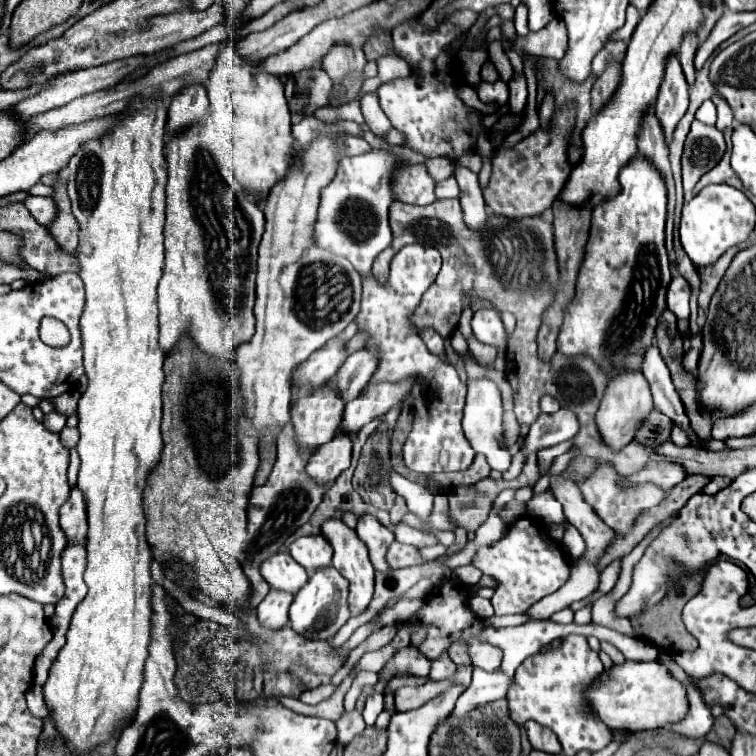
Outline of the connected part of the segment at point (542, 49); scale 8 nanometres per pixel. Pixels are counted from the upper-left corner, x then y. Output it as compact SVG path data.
M554 17L544 29L530 33L526 37L514 37L512 49L516 53L526 53L534 57L550 57L550 59L562 59L568 49L568 35L566 25L560 17Z

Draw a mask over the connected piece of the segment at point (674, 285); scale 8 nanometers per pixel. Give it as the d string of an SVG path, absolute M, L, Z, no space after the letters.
M674 277L670 283L670 293L668 293L668 309L674 309L674 315L678 319L688 317L688 297L690 297L690 287L682 277Z

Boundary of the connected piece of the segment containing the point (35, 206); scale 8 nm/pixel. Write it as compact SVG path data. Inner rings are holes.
M28 197L24 201L24 205L28 207L28 211L32 213L32 217L40 223L40 225L50 225L56 215L58 215L58 205L52 197Z

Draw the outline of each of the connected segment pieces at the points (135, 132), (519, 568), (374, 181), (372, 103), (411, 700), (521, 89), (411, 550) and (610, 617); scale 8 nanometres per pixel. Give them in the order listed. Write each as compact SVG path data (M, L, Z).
M162 97L156 99L142 99L142 101L132 101L130 115L124 117L116 125L116 129L98 139L90 141L88 145L82 145L82 149L70 159L68 163L68 197L72 201L72 213L80 225L80 243L78 243L78 257L80 257L80 277L84 281L86 289L86 305L80 317L80 333L82 333L82 349L84 349L84 369L88 377L88 387L80 397L78 403L78 431L80 431L80 441L76 445L78 455L82 459L80 473L78 473L78 489L84 495L86 503L86 513L88 513L88 539L86 539L86 553L88 553L88 565L84 571L84 583L88 585L88 595L82 599L82 603L76 607L70 629L66 633L66 645L60 649L56 661L52 663L52 669L48 673L48 681L44 685L44 701L50 711L50 717L54 721L54 727L64 741L66 749L70 755L88 755L96 751L98 747L106 745L112 737L116 737L118 731L122 731L132 717L136 715L138 709L138 695L140 695L140 685L144 683L144 663L148 659L148 649L152 641L152 573L150 573L150 563L152 563L152 549L146 541L146 515L142 507L142 495L144 495L144 485L148 485L148 477L152 475L154 467L160 461L160 453L164 449L162 435L160 435L160 419L162 419L162 383L164 383L164 353L158 345L158 307L156 307L156 285L162 277L162 265L164 265L164 237L162 237L162 227L164 227L164 187L166 187L166 159L164 159L164 135L166 135L166 103Z
M520 517L507 531L500 541L480 547L472 557L472 565L498 581L492 597L494 615L526 613L536 601L560 589L570 577L566 553L560 553L558 543L544 535L544 531L538 531L538 525L530 525L528 517Z
M372 149L370 153L342 159L336 177L322 191L314 241L330 253L346 257L362 275L370 273L374 257L392 243L388 207L394 201L394 195L388 177L392 177L396 163L400 163L400 159L384 149Z
M376 93L364 95L362 101L360 101L360 107L362 107L362 115L364 115L364 121L366 121L366 125L370 127L370 131L372 131L376 137L386 139L386 133L392 129L392 123L388 121L388 117L384 115L384 111L380 109L378 95L376 95Z
M429 679L419 687L403 686L394 694L396 711L404 712L423 705L426 701L443 693L452 684L450 679L434 681Z
M514 75L508 83L510 87L510 99L508 99L508 111L512 115L520 115L526 107L526 97L528 97L528 91L526 91L526 77L524 75Z
M394 541L394 545L388 549L388 565L392 569L402 569L402 567L412 567L412 565L422 565L424 559L416 547L402 545Z
M663 523L655 527L628 556L622 558L622 568L615 587L610 593L606 593L600 599L596 599L594 605L592 605L592 621L594 623L604 625L604 627L614 629L614 631L620 631L624 635L630 635L632 633L630 621L626 617L620 617L616 613L616 603L622 599L622 596L630 588L635 564L641 559L646 548L659 535L663 528L665 528Z

